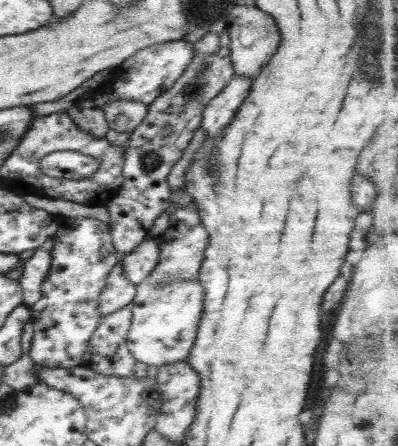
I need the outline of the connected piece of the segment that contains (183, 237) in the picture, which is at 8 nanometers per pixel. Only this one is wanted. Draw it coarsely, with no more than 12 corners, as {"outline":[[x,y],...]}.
{"outline":[[179,208],[159,240],[152,281],[195,279],[209,234]]}

